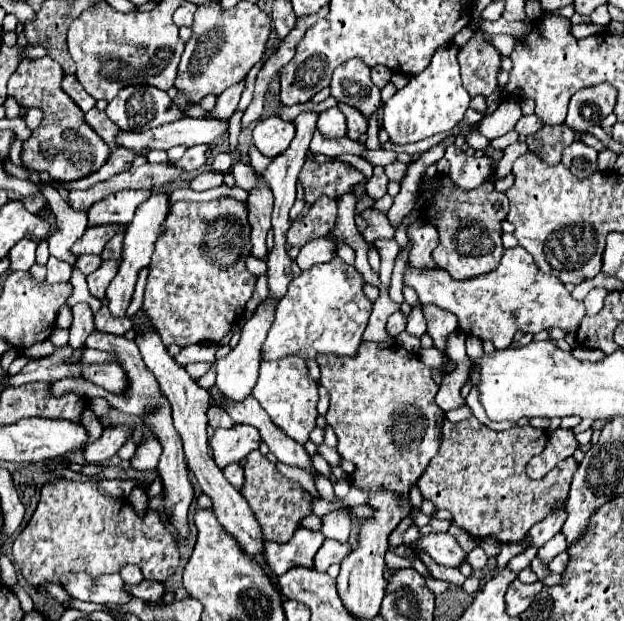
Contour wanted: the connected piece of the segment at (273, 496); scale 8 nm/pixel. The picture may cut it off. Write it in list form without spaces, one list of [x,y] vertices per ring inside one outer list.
[[[254,450],[252,454],[248,454],[248,458],[244,462],[244,476],[246,476],[246,480],[242,486],[242,496],[250,504],[254,516],[262,528],[264,538],[268,542],[288,542],[292,538],[292,534],[296,532],[300,520],[310,514],[312,494],[306,492],[298,482],[292,482],[286,476],[282,476],[276,470],[276,466],[264,454],[260,454],[260,450]]]

